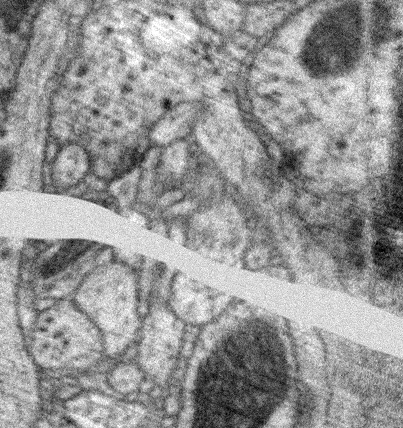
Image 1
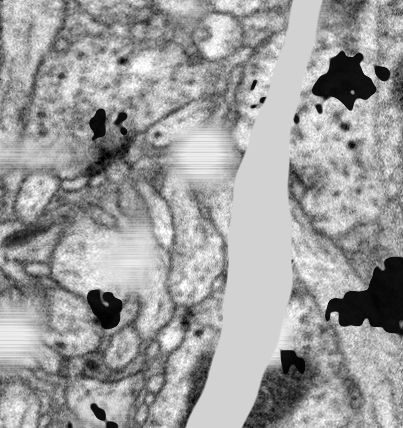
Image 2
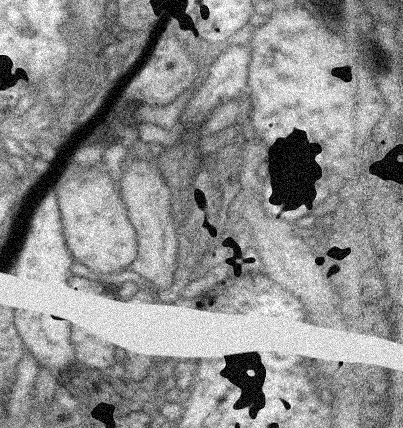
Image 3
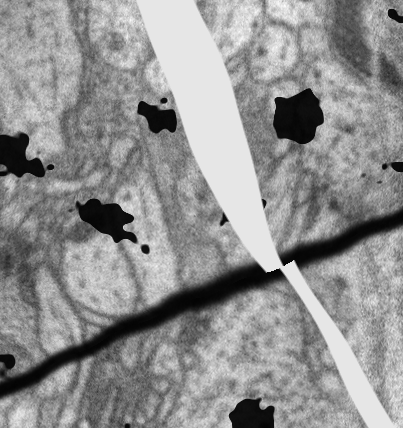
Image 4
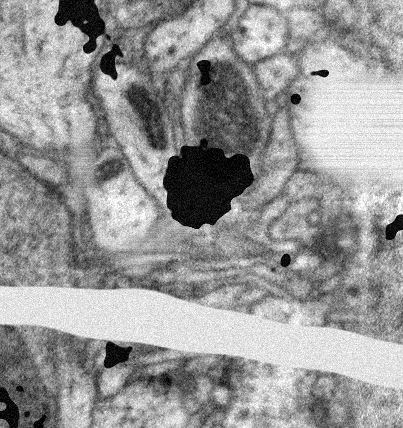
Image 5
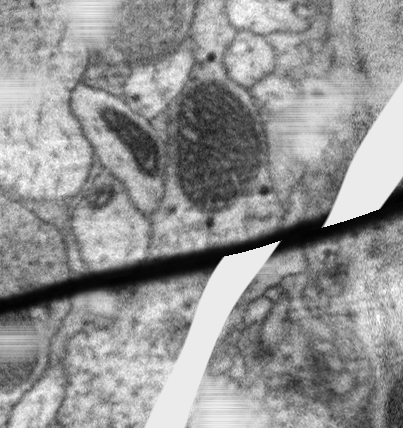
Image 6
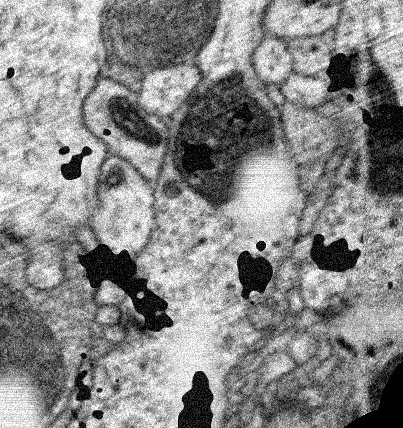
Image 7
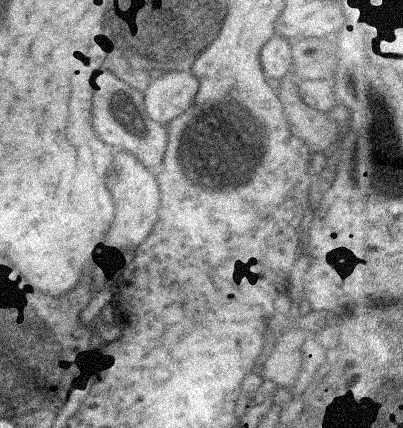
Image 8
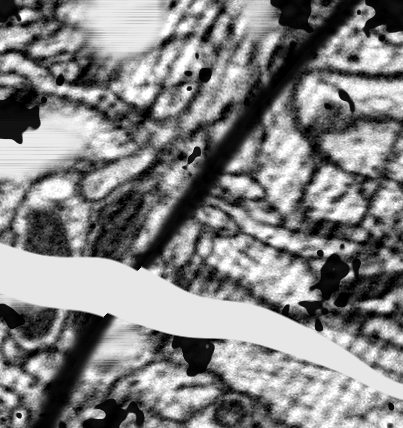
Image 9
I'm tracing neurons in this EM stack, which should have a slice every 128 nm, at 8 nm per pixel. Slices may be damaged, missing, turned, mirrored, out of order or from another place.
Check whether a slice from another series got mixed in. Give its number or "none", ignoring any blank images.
9

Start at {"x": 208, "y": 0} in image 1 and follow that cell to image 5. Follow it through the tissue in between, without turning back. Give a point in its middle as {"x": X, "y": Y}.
{"x": 263, "y": 30}

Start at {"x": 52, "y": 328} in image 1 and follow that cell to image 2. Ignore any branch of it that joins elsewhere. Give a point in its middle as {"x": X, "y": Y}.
{"x": 77, "y": 329}

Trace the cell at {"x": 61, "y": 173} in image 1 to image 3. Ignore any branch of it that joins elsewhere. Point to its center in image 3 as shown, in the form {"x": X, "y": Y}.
{"x": 43, "y": 323}

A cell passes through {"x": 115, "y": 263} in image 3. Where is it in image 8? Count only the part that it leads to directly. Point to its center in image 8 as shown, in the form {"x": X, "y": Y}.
{"x": 136, "y": 194}

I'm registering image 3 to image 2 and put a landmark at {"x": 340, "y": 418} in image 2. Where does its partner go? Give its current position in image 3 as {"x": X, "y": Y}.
{"x": 297, "y": 416}

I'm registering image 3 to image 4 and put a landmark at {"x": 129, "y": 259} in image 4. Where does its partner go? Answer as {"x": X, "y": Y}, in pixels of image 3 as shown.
{"x": 132, "y": 208}

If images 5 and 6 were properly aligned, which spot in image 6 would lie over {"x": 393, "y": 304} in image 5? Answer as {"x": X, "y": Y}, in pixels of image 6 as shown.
{"x": 394, "y": 308}

